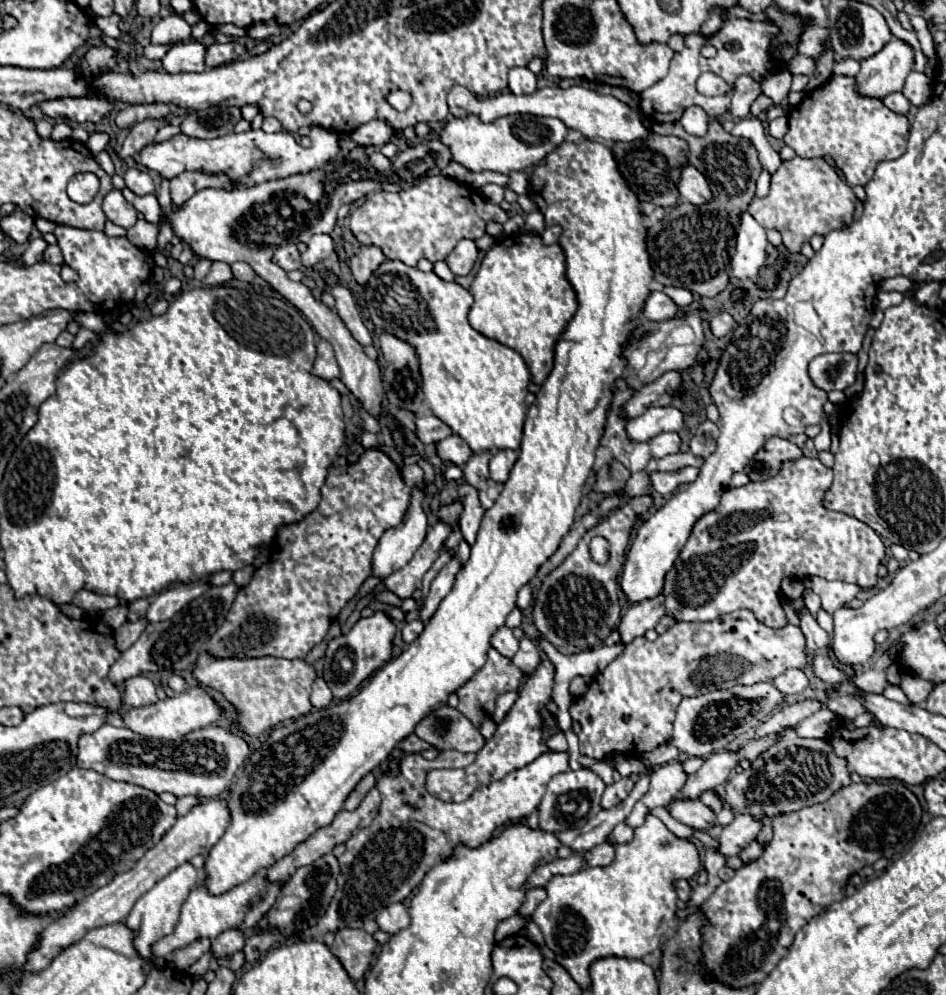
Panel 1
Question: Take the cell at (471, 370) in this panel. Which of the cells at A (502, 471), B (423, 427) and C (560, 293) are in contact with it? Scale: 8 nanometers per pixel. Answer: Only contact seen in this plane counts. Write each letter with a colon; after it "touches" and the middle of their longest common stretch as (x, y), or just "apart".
A: touches (504, 449)
B: touches (442, 420)
C: touches (494, 339)

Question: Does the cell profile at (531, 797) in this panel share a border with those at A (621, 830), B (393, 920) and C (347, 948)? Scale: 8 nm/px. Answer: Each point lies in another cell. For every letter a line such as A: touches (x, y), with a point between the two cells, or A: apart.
A: apart
B: touches (387, 906)
C: touches (348, 927)

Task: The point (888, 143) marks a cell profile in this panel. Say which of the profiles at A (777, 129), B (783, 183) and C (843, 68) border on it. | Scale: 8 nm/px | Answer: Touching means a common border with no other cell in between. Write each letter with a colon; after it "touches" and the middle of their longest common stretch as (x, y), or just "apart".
A: touches (787, 127)
B: touches (843, 176)
C: touches (843, 76)

